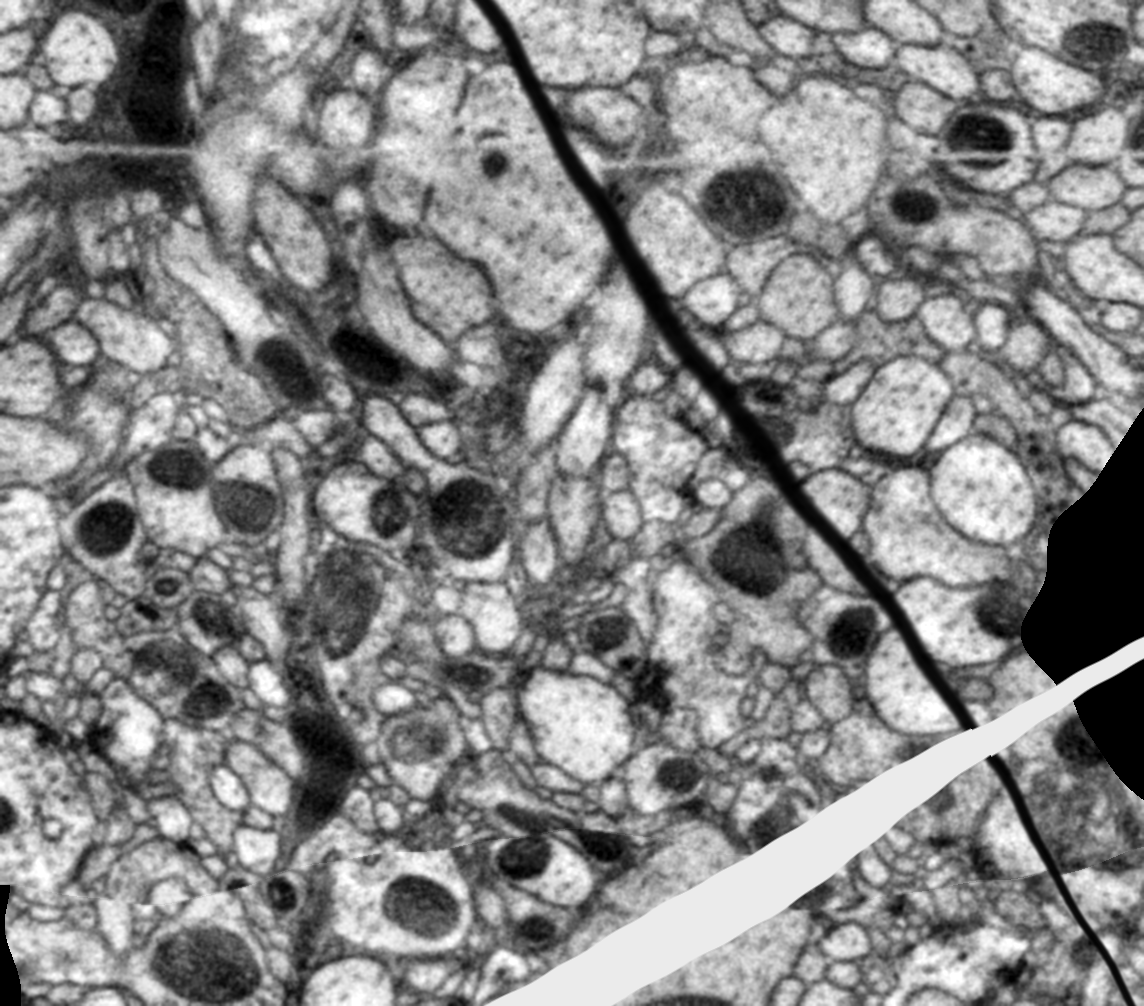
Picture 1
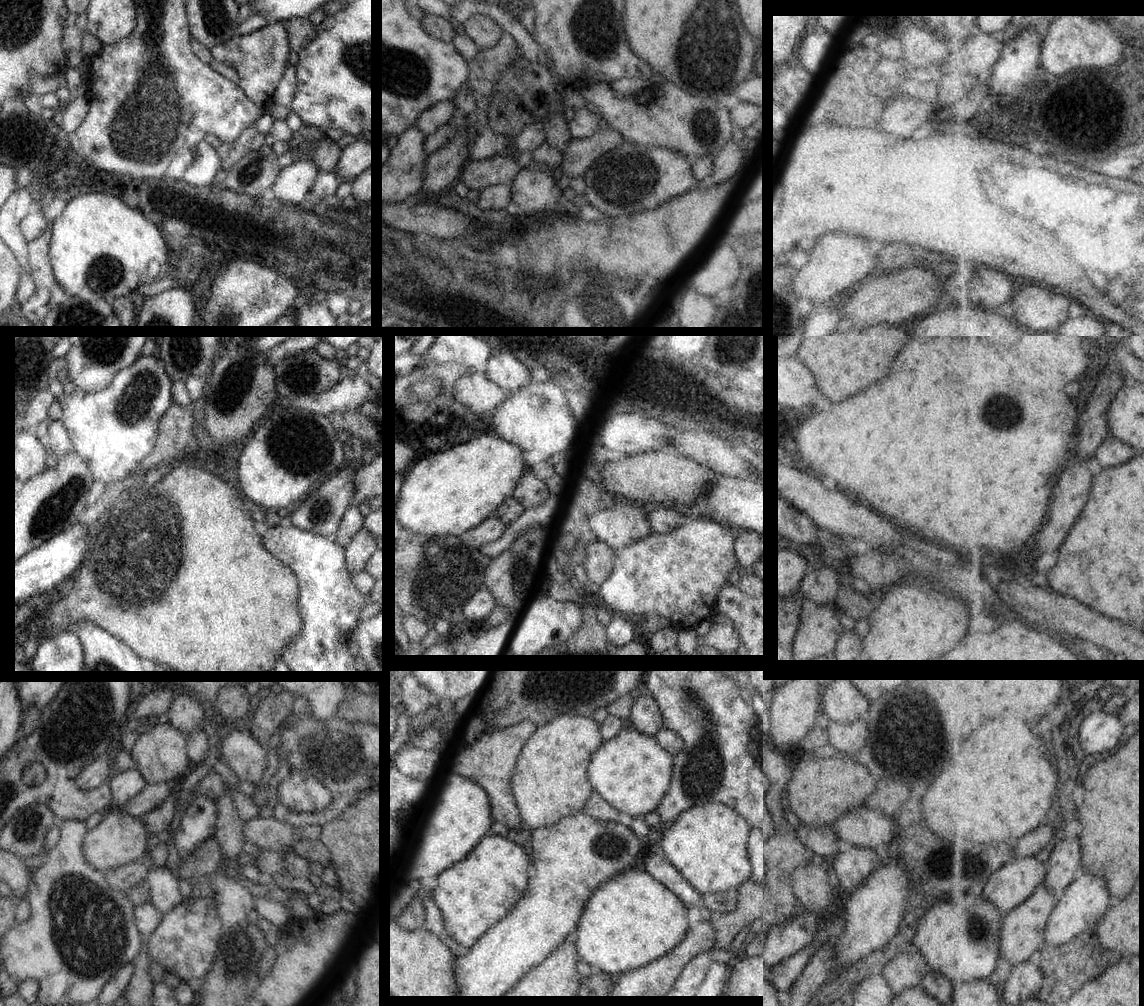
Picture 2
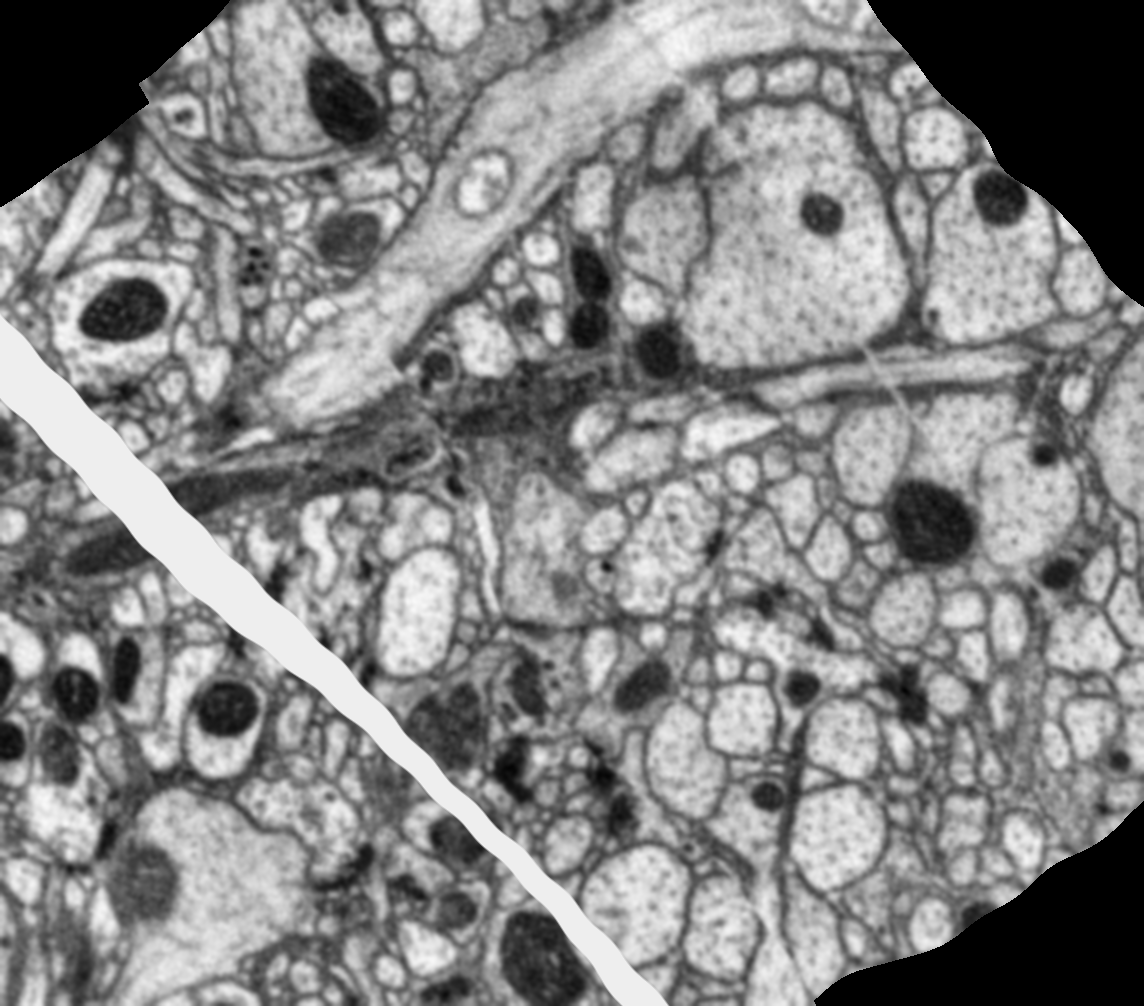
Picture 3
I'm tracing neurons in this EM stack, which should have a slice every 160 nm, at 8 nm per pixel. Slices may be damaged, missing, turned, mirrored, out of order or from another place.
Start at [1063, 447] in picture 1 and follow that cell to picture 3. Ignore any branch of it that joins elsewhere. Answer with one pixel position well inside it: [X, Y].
[931, 927]

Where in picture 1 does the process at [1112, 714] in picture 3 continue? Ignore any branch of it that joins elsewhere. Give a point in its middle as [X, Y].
[1094, 188]

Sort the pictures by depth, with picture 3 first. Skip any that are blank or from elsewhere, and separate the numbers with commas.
3, 2, 1

